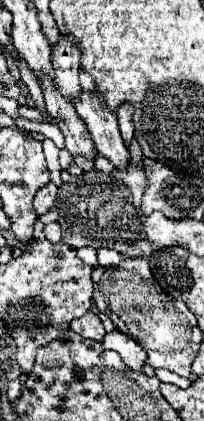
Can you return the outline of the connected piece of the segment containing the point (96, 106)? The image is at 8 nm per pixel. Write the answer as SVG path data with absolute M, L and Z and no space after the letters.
M95 90L81 92L73 100L73 106L77 114L85 120L99 154L109 158L117 168L125 168L129 162L129 150L121 140L117 116L111 110L107 110L107 106L103 106L103 98L99 98Z

